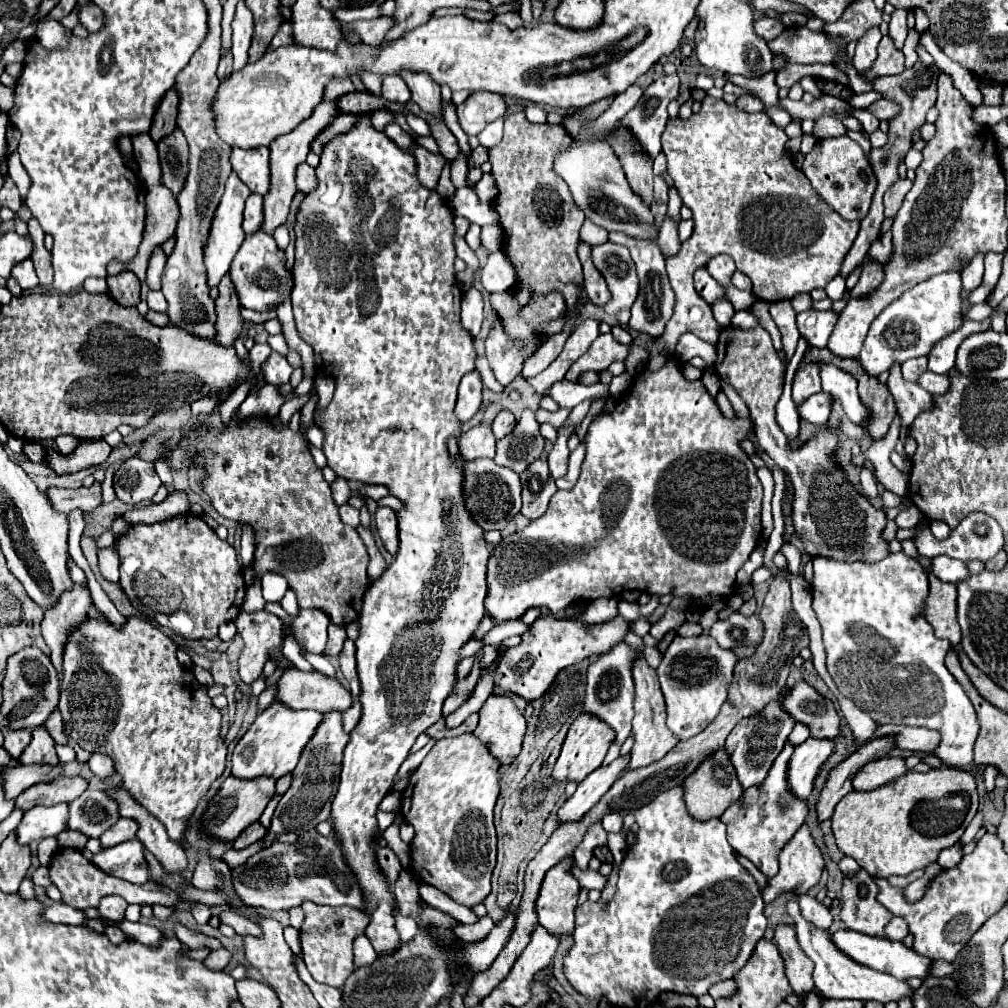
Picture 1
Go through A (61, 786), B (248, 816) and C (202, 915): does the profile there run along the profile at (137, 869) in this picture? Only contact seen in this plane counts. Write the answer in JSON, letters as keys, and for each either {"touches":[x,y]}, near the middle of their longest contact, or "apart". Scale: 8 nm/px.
{"A":"apart","B":"apart","C":"apart"}

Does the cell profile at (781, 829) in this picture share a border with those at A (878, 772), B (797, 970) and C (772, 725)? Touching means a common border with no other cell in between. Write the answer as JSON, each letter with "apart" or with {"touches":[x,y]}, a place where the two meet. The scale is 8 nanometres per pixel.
{"A":"apart","B":"apart","C":{"touches":[769,768]}}

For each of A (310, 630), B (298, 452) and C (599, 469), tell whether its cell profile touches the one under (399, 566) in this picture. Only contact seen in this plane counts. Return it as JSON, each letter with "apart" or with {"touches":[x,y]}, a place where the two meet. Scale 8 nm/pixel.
{"A":"apart","B":{"touches":[361,601]},"C":{"touches":[486,581]}}

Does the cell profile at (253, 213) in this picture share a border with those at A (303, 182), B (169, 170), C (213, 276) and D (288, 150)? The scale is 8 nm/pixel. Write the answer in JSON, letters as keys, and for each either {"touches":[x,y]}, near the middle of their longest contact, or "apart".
{"A":"apart","B":"apart","C":{"touches":[243,215]},"D":{"touches":[263,213]}}

